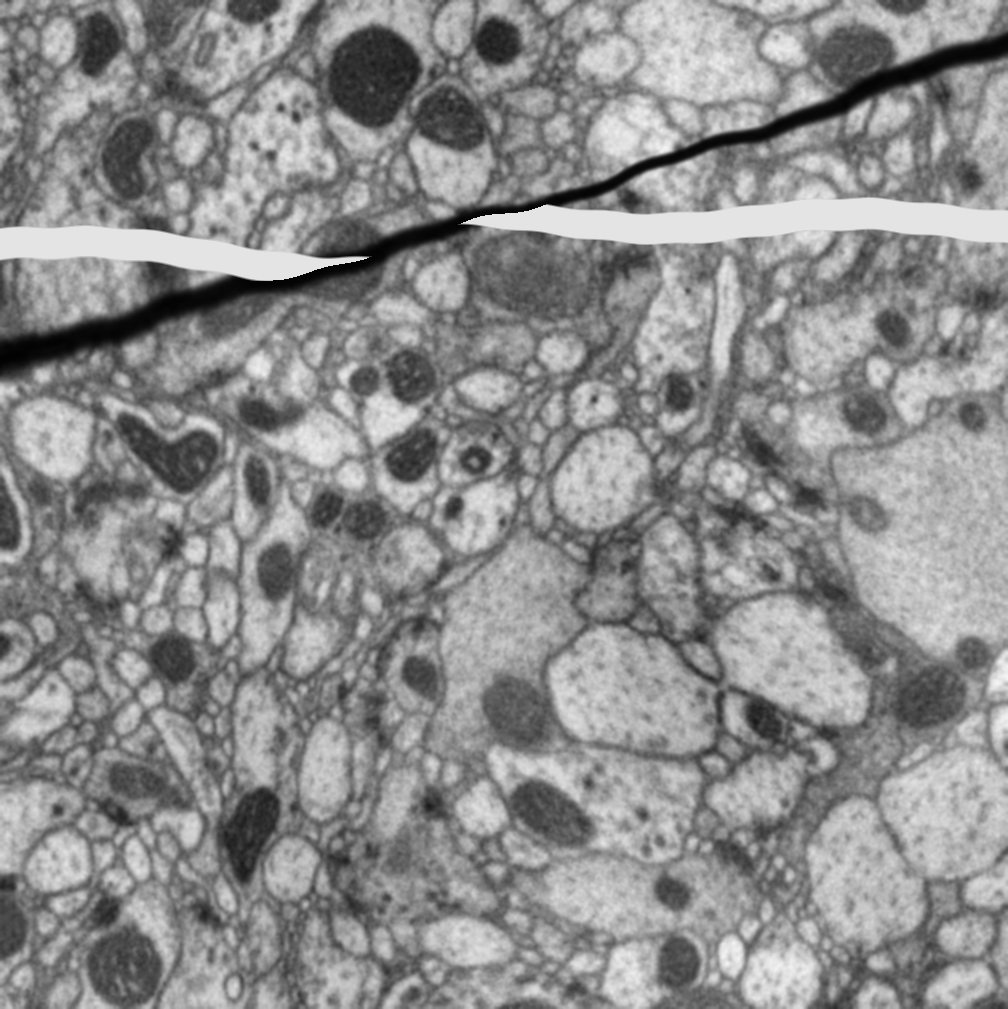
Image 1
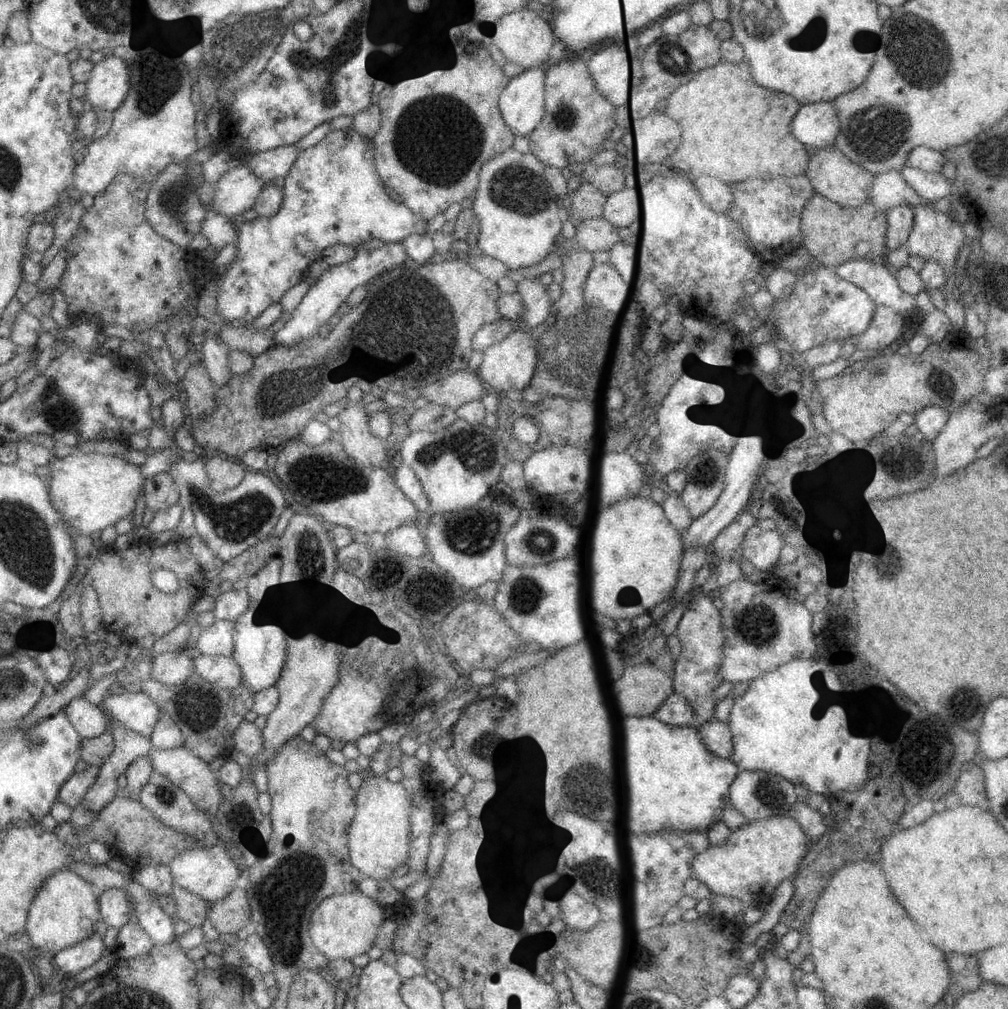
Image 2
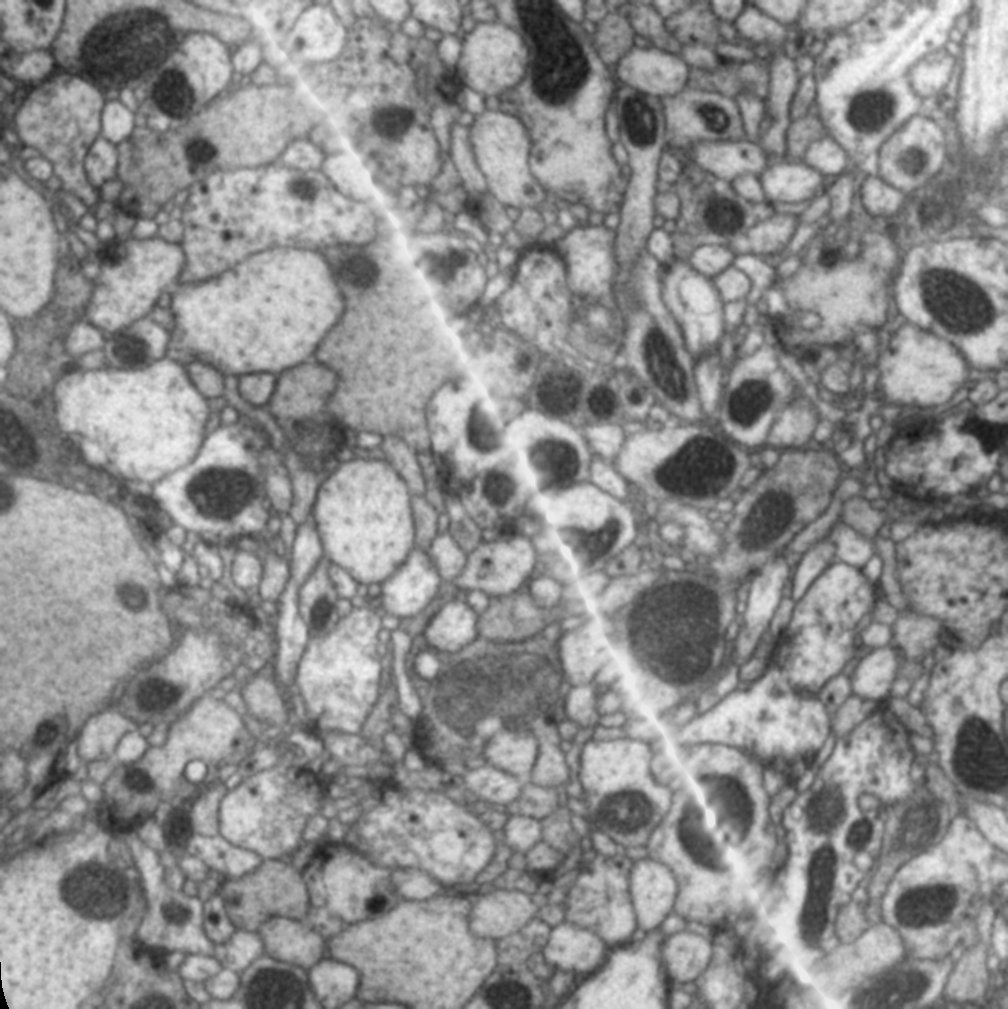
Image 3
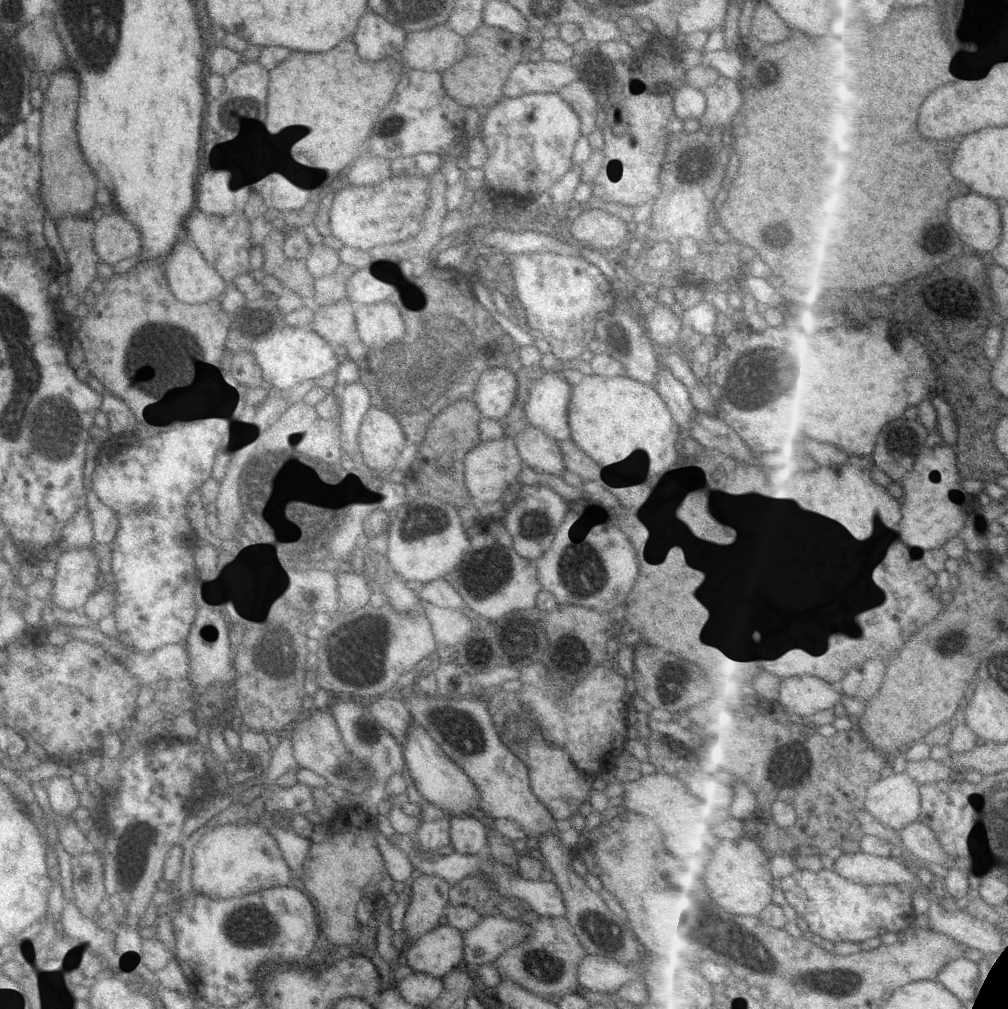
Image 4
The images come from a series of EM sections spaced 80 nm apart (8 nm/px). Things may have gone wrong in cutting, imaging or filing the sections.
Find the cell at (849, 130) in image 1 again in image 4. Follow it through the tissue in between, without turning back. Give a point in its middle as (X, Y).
(497, 14)

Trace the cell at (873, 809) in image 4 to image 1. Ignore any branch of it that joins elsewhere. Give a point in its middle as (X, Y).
(466, 941)

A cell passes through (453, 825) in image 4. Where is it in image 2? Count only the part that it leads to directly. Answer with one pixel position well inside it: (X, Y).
(223, 672)

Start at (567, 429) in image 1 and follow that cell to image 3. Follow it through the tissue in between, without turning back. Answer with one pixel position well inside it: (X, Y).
(425, 518)

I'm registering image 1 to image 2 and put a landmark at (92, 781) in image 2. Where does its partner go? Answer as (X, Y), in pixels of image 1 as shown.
(83, 734)

